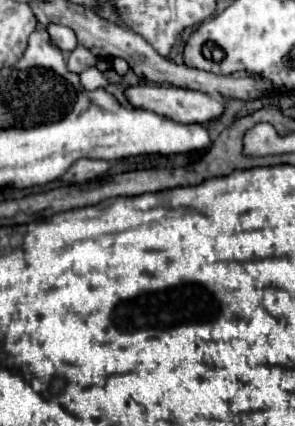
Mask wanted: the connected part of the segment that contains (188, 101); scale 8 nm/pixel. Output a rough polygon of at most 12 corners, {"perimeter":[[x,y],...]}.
{"perimeter":[[140,83],[124,97],[176,123],[208,123],[224,101],[192,89]]}

